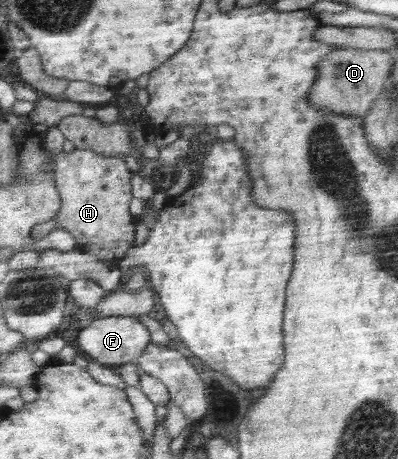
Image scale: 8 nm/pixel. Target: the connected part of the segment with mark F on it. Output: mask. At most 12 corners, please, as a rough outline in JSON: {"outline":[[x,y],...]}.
{"outline":[[136,316],[83,327],[81,349],[121,367],[143,357],[152,333]]}

